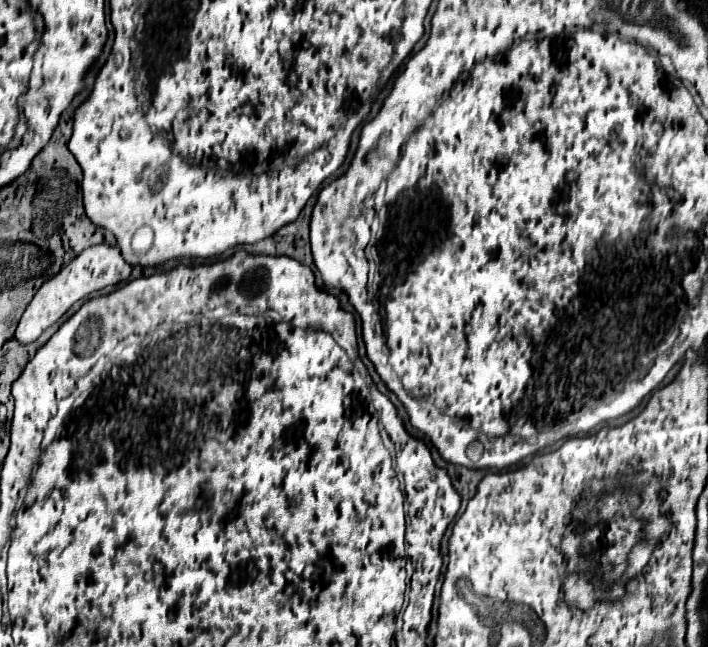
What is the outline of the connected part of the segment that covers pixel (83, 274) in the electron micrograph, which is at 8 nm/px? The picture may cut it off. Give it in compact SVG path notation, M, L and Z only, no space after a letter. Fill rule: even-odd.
M96 245L96 247L90 247L86 251L82 251L76 259L72 259L56 277L52 277L50 281L46 281L38 293L34 295L34 299L30 301L30 305L26 307L20 323L18 323L18 329L16 329L16 339L20 343L32 343L36 341L42 331L46 331L52 323L56 323L70 307L72 303L76 303L78 299L102 289L102 287L108 287L108 285L116 285L124 279L128 279L132 273L132 267L124 261L122 253L118 247L110 247L110 245Z

